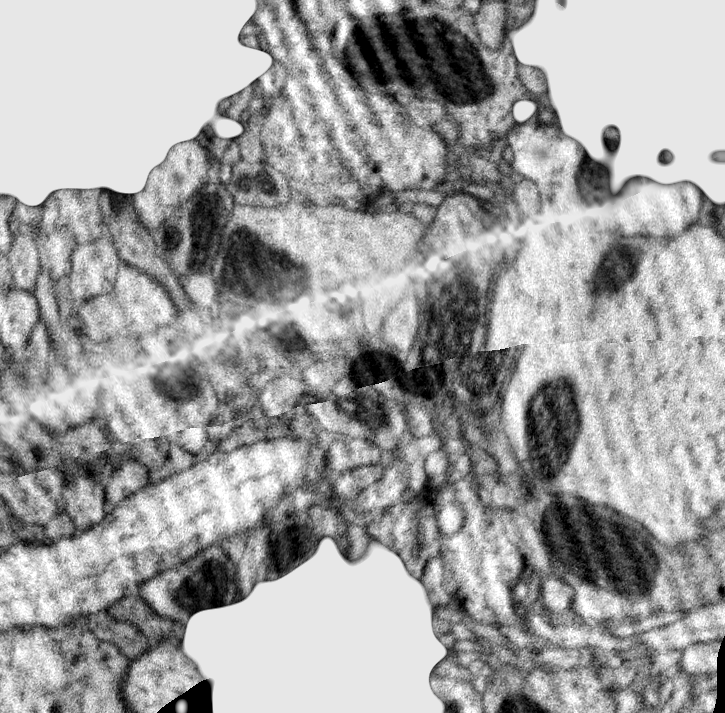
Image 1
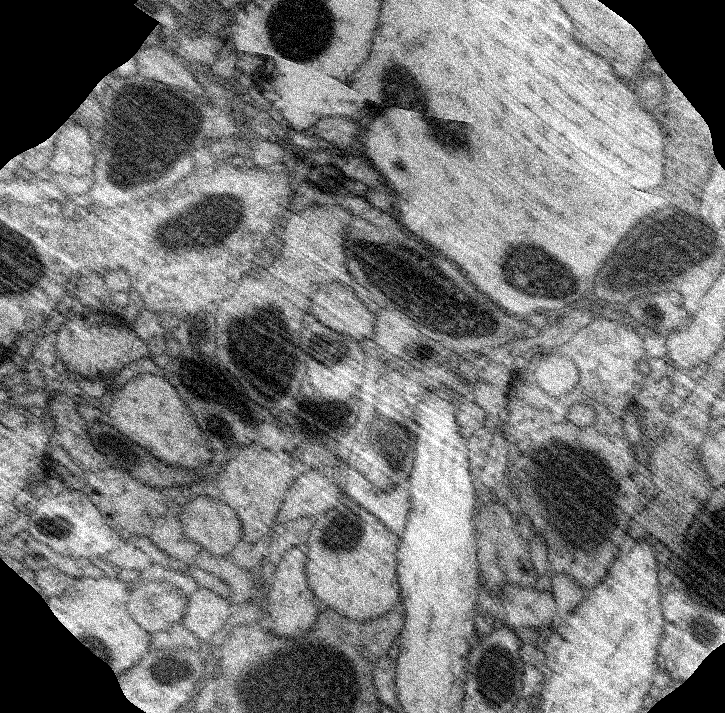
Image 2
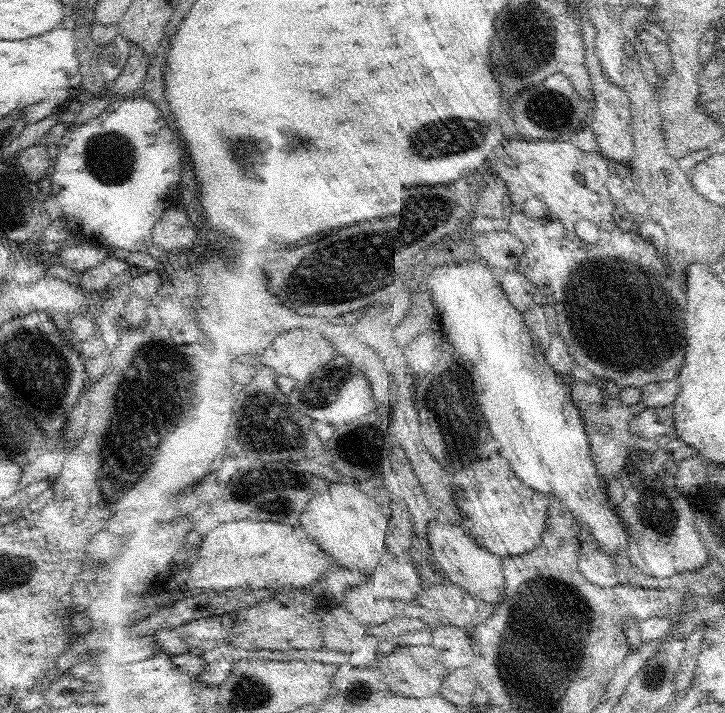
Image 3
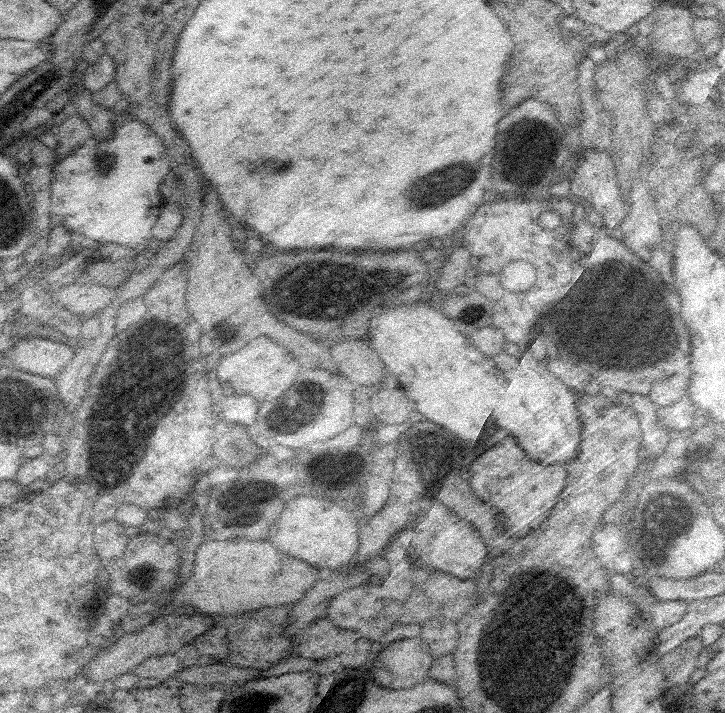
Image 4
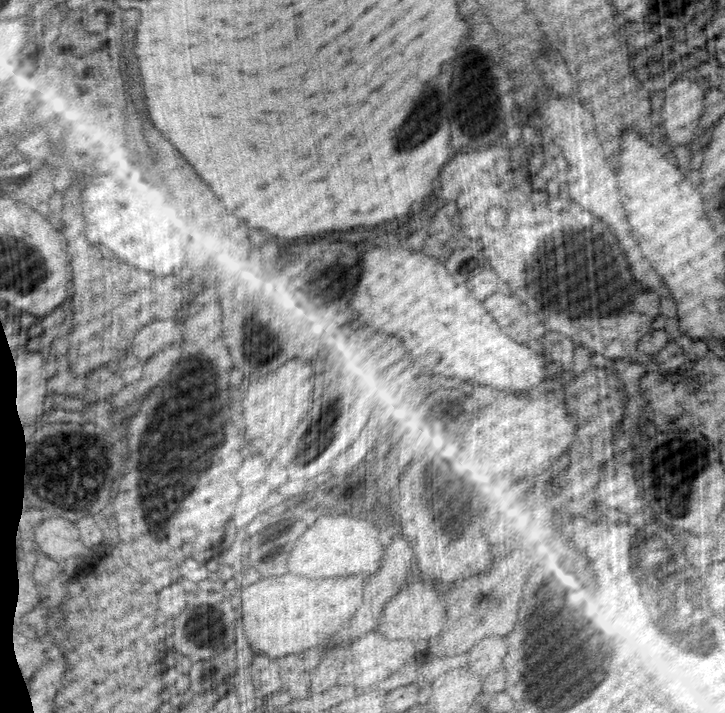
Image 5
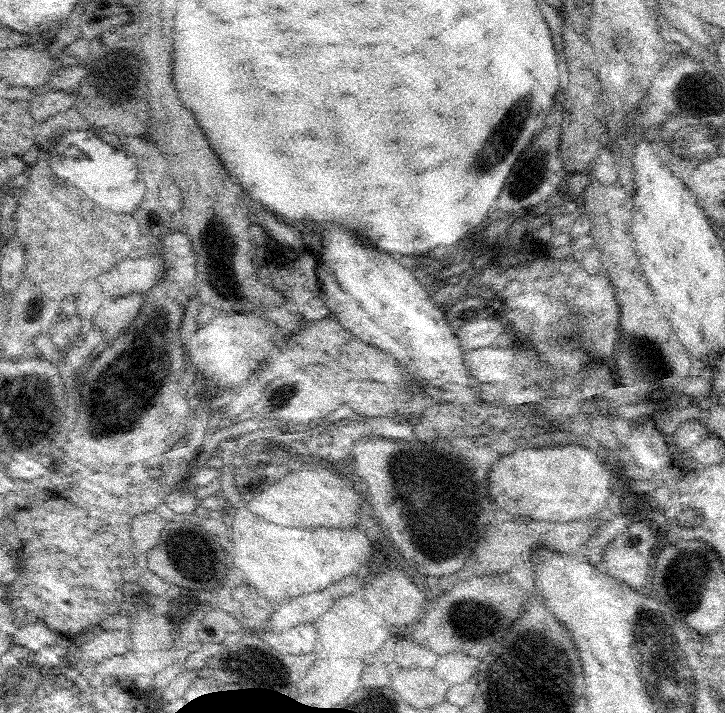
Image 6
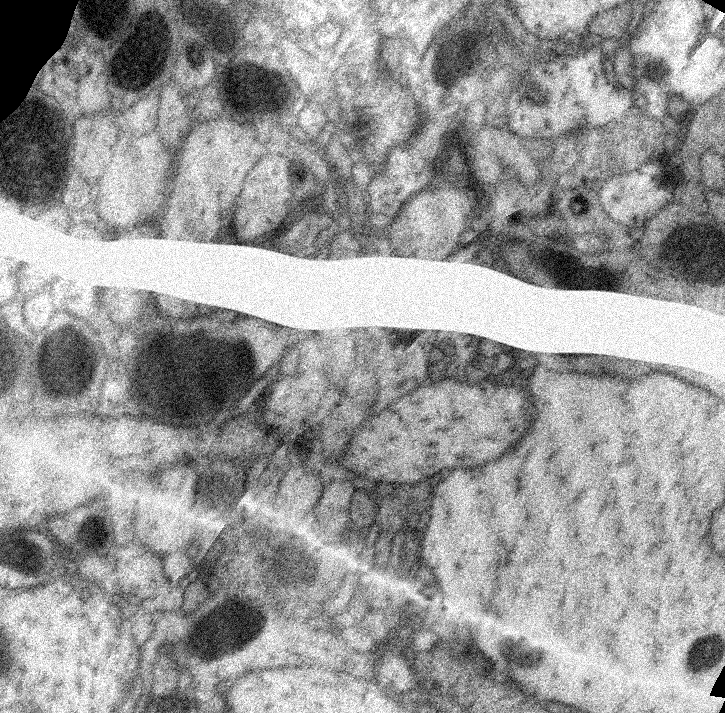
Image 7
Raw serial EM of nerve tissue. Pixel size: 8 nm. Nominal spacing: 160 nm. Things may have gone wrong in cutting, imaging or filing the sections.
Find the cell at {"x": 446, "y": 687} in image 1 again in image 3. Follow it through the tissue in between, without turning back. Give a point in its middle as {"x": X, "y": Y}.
{"x": 717, "y": 180}

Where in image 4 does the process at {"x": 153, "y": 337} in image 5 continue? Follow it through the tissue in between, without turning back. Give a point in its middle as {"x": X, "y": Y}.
{"x": 85, "y": 300}

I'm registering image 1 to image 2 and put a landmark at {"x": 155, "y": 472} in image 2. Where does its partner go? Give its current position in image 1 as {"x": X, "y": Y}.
{"x": 117, "y": 204}

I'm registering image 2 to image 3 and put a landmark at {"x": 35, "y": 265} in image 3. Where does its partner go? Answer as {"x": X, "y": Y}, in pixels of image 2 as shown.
{"x": 216, "y": 79}

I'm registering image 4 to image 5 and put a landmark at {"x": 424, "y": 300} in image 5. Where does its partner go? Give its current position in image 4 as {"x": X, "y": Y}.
{"x": 426, "y": 333}

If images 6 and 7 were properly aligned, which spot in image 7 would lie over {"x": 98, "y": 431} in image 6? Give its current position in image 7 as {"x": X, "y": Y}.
{"x": 412, "y": 108}

